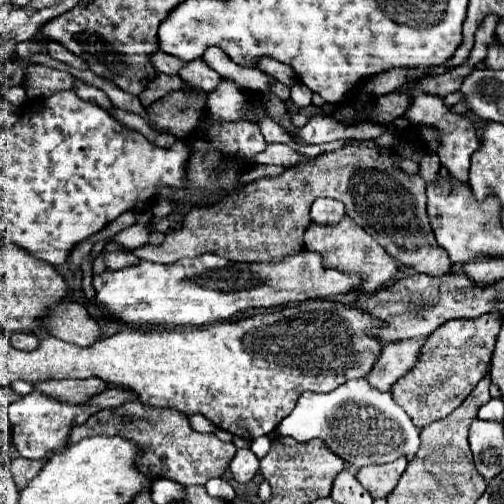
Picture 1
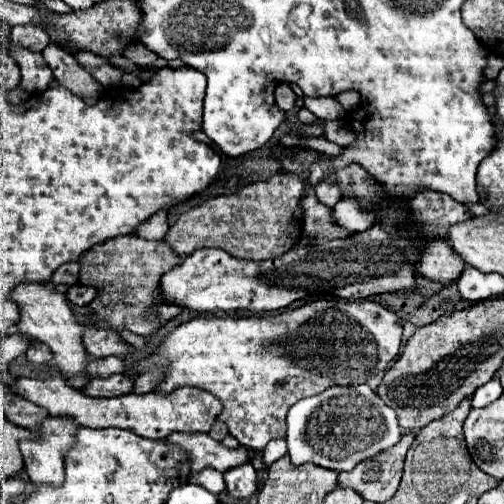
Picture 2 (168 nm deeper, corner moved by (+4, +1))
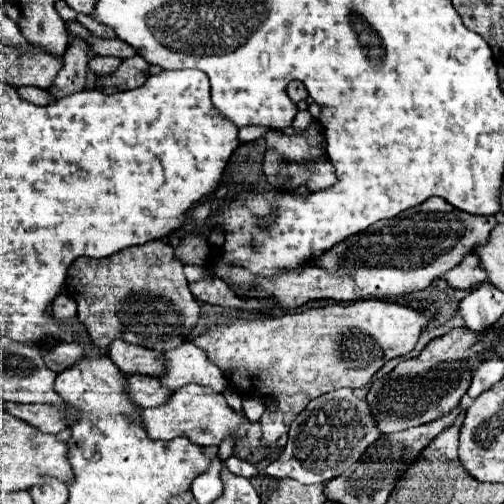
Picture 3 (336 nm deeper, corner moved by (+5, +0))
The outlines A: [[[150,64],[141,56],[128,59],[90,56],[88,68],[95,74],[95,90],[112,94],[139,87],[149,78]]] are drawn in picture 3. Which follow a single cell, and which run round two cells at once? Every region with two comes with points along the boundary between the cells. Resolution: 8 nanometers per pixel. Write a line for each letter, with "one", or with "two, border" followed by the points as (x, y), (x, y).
A: two, border (124, 59), (112, 72), (95, 76)

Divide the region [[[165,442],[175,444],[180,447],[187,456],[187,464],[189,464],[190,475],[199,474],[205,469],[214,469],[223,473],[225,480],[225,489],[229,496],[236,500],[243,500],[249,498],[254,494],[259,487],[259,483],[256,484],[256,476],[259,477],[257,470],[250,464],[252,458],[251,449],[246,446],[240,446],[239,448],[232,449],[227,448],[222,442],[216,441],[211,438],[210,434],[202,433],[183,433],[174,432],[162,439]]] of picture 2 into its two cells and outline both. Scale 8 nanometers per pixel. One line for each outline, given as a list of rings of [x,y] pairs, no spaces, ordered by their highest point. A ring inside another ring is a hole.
[[[174,432],[162,439],[165,442],[180,447],[187,456],[190,475],[199,474],[205,469],[214,469],[226,472],[230,468],[241,466],[252,458],[251,449],[246,446],[232,449],[227,448],[222,442],[211,438],[210,434]]]
[[[245,462],[241,466],[223,472],[225,489],[229,496],[236,500],[249,498],[259,487],[259,483],[256,484],[256,476],[259,477],[259,474],[250,463]]]

